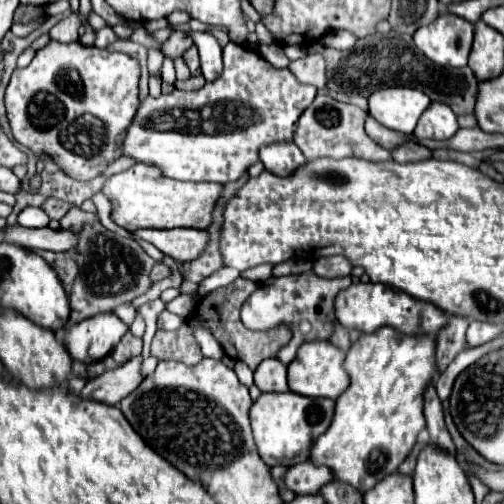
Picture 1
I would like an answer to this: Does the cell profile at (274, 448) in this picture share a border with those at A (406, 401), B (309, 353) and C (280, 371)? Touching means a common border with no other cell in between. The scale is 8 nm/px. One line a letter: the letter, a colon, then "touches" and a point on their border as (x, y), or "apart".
A: touches (325, 431)
B: touches (310, 396)
C: touches (275, 391)

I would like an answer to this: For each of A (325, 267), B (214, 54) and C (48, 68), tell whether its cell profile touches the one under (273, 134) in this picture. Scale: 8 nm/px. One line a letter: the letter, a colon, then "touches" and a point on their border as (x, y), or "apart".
A: apart
B: touches (222, 68)
C: touches (128, 128)

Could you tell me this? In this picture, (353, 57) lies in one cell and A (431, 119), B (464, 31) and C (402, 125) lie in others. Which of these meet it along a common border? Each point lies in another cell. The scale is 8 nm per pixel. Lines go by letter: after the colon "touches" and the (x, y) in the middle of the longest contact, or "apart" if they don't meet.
A: touches (446, 105)
B: touches (430, 59)
C: touches (402, 85)

